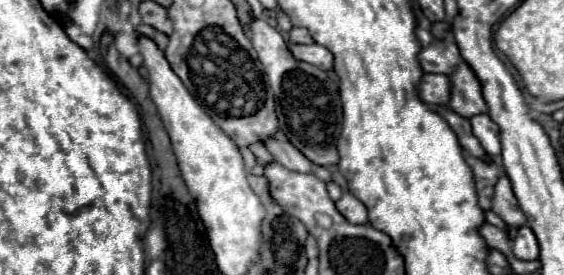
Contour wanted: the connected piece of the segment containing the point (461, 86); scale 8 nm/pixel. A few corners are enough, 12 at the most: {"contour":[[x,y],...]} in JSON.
{"contour":[[468,63],[450,75],[450,107],[472,117],[486,113],[482,85]]}

